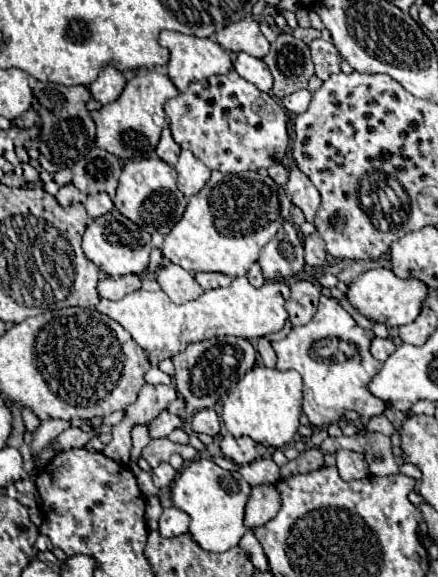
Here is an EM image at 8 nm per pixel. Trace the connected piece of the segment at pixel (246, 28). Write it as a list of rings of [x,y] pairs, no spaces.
[[[244,17],[228,27],[224,27],[222,31],[218,31],[214,35],[214,39],[228,51],[234,53],[248,53],[252,57],[264,57],[270,49],[268,39],[262,35],[262,31],[258,29],[258,23],[252,17]]]

